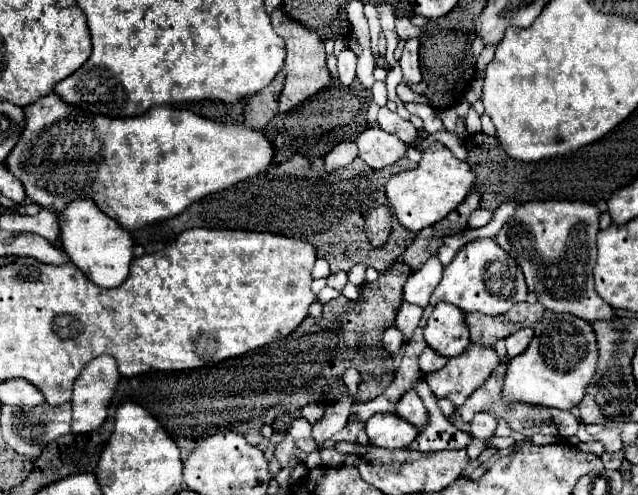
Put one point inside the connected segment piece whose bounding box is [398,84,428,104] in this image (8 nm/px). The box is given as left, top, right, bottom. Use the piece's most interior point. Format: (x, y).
(404, 94)

